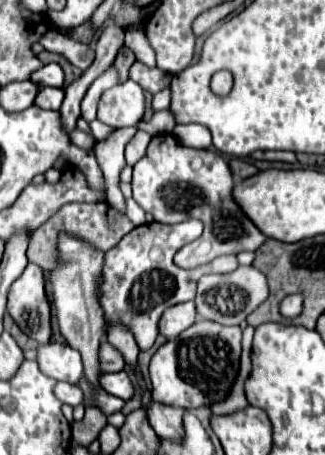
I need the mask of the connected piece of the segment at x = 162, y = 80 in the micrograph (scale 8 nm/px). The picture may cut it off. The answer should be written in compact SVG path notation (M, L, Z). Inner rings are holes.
M134 61L128 73L130 73L128 77L130 77L132 81L136 81L142 89L146 89L146 91L152 93L152 95L158 93L160 89L168 87L168 85L170 85L170 79L172 79L168 73L164 73L164 71L160 71L160 69L148 69L148 67L142 65L140 61Z

